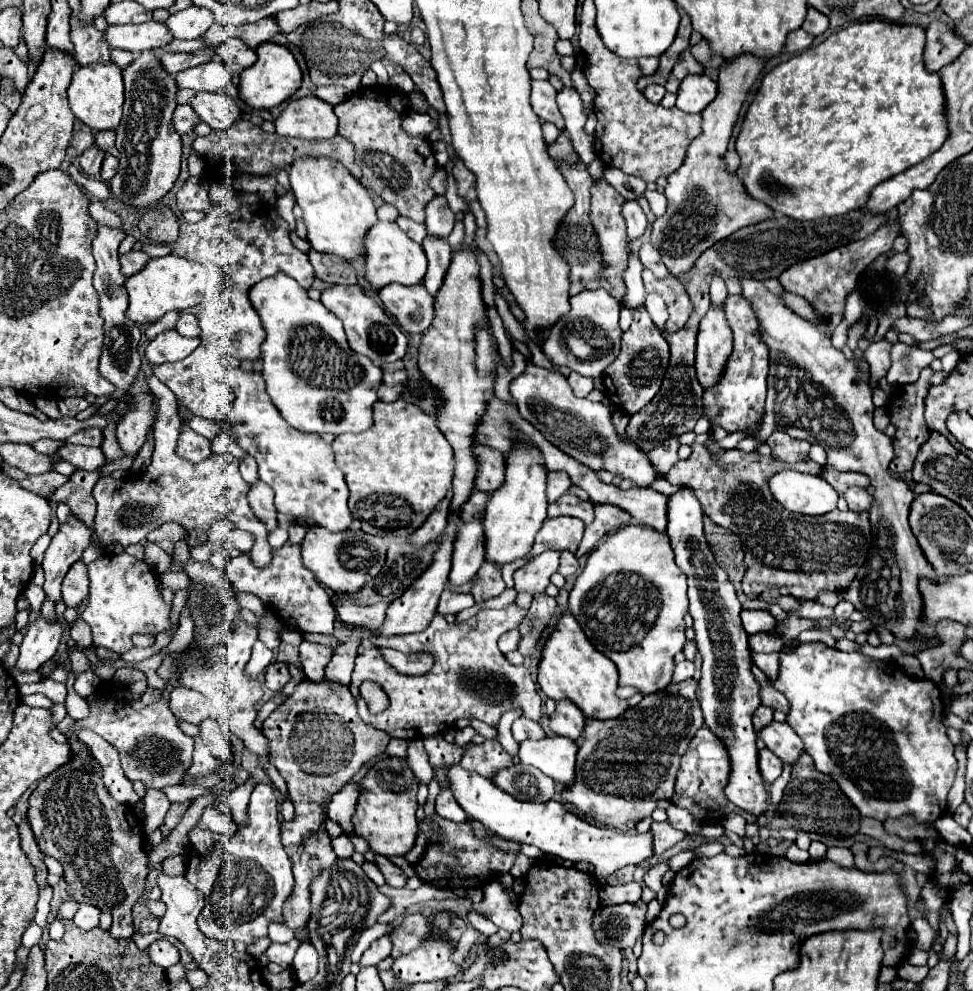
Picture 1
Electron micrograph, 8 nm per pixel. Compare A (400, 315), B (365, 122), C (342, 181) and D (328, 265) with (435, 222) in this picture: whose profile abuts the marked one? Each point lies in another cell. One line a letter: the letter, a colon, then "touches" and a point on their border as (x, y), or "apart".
A: apart
B: touches (425, 207)
C: apart
D: apart

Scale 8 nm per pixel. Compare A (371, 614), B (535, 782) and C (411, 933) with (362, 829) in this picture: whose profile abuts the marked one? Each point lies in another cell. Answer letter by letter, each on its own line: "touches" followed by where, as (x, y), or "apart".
A: apart
B: apart
C: apart

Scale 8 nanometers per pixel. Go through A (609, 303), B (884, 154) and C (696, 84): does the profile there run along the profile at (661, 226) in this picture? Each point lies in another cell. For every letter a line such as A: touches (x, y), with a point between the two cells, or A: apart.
A: apart
B: touches (750, 196)
C: touches (712, 100)

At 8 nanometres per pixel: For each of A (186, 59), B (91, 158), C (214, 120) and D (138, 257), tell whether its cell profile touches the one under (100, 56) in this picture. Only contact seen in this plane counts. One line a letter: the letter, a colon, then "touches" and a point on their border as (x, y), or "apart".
A: apart
B: apart
C: apart
D: apart

